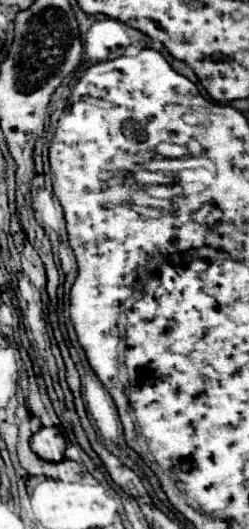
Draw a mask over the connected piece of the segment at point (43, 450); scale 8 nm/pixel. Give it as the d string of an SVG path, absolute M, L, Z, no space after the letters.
M55 426L41 428L37 434L33 434L31 448L41 460L47 462L61 462L65 458L65 440Z

